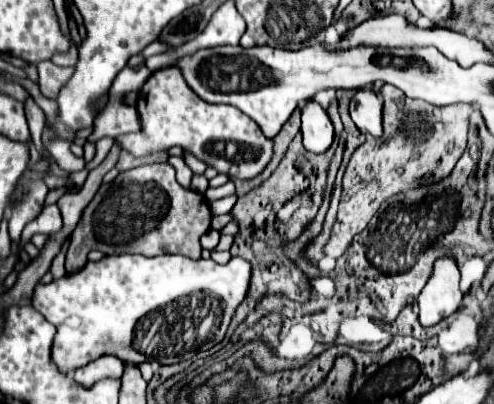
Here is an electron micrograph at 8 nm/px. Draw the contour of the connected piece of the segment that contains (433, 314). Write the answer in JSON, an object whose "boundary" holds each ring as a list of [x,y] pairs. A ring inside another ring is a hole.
{"boundary":[[[452,255],[436,259],[432,275],[416,299],[422,325],[436,325],[438,321],[452,315],[460,307],[462,291],[458,283],[460,271],[456,259]]]}

